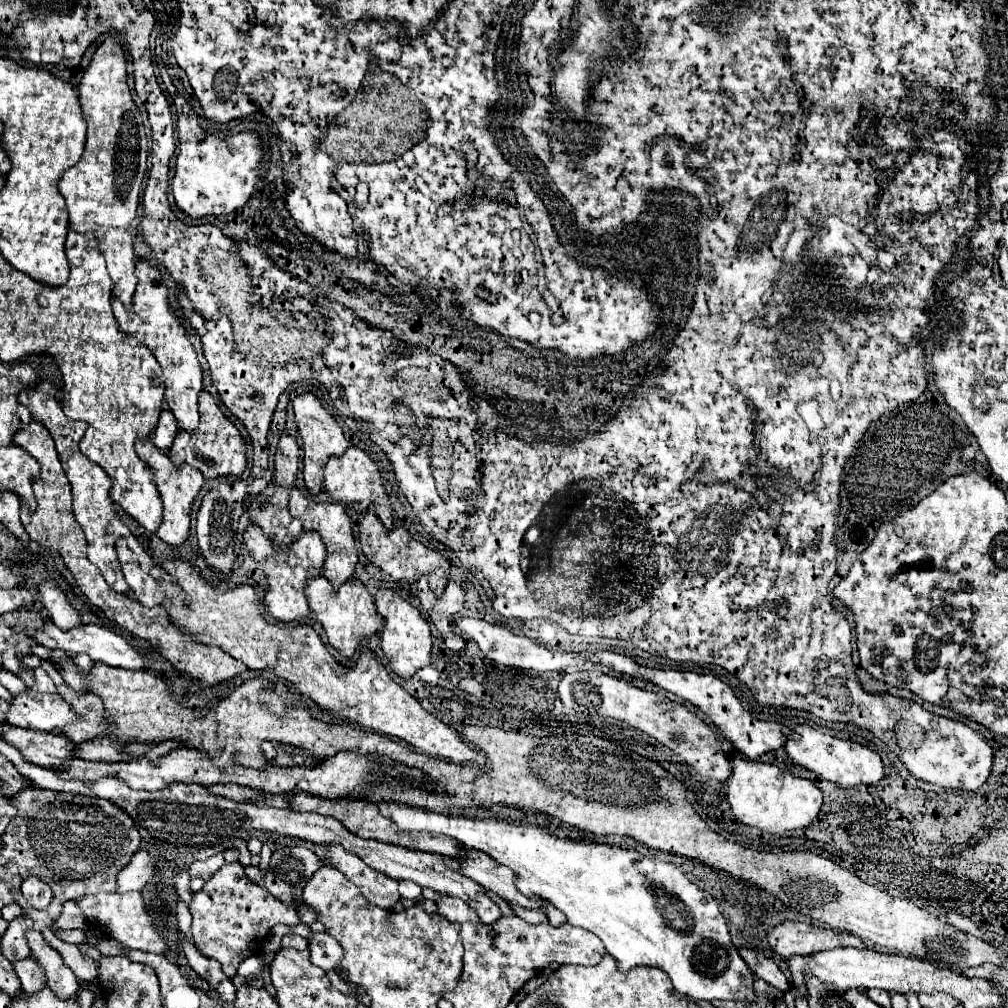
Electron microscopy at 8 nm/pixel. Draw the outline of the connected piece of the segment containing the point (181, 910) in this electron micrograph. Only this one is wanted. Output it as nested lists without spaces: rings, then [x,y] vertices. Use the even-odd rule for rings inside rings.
[[[178,899],[176,909],[176,920],[178,927],[184,935],[186,935],[186,939],[192,939],[191,933],[191,924],[192,924],[192,916],[189,912],[189,909],[185,902],[182,899]]]

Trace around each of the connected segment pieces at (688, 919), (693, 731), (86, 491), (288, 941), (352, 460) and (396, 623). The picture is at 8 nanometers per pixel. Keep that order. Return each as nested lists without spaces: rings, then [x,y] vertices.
[[[364,793],[362,799],[366,801],[372,801],[376,805],[380,805],[380,811],[390,817],[400,829],[404,831],[430,831],[430,833],[442,833],[442,835],[448,835],[448,837],[454,837],[456,841],[460,841],[462,845],[466,845],[468,849],[478,849],[478,851],[484,851],[488,857],[492,857],[494,861],[498,861],[500,865],[506,865],[510,867],[516,875],[518,875],[518,889],[532,897],[540,897],[544,901],[550,901],[556,909],[560,909],[568,923],[570,925],[576,925],[576,927],[582,927],[594,935],[598,935],[606,947],[606,951],[618,961],[618,967],[628,971],[632,967],[638,967],[638,965],[648,965],[648,967],[656,967],[656,969],[662,969],[664,973],[668,973],[674,989],[694,1001],[714,1001],[714,999],[722,999],[722,1001],[746,1001],[746,1003],[756,1003],[756,993],[754,993],[754,975],[750,971],[750,967],[744,963],[744,959],[740,957],[738,949],[732,945],[730,941],[730,935],[728,935],[728,927],[726,927],[726,921],[718,909],[718,903],[712,899],[710,893],[702,891],[700,887],[696,887],[684,873],[678,871],[678,867],[674,863],[666,863],[666,861],[660,861],[660,859],[652,859],[652,857],[644,857],[642,853],[634,851],[634,849],[622,849],[620,845],[610,845],[610,843],[598,843],[596,839],[584,835],[582,843],[572,843],[572,841],[564,841],[564,839],[556,839],[554,835],[550,835],[546,829],[538,827],[538,825],[526,825],[526,823],[508,823],[508,821],[496,821],[496,819],[468,819],[468,817],[446,817],[446,815],[440,815],[440,813],[430,813],[422,807],[412,807],[408,803],[402,803],[402,801],[392,801],[392,799],[386,799],[378,793]]]
[[[598,669],[574,671],[574,673],[564,675],[564,679],[558,685],[558,691],[560,691],[560,701],[568,707],[576,703],[580,711],[592,709],[602,717],[614,717],[614,719],[626,721],[630,727],[636,727],[648,733],[650,737],[658,739],[662,745],[678,753],[700,775],[712,777],[716,781],[726,781],[732,773],[730,761],[724,755],[720,741],[716,739],[716,733],[712,731],[712,727],[708,727],[696,713],[688,711],[682,703],[670,701],[648,689],[640,689],[626,679],[606,675]]]
[[[42,377],[38,379],[32,387],[28,387],[26,391],[20,393],[20,401],[24,405],[28,405],[30,413],[34,419],[42,421],[44,427],[50,431],[50,435],[54,437],[54,443],[56,443],[56,449],[58,449],[58,457],[60,457],[60,463],[68,475],[68,481],[72,485],[72,511],[74,511],[74,517],[76,521],[80,523],[80,527],[84,529],[84,535],[86,535],[86,541],[88,541],[88,559],[100,569],[100,573],[104,575],[106,583],[118,591],[118,593],[128,593],[128,585],[124,581],[124,575],[122,575],[122,569],[120,569],[120,563],[116,559],[116,551],[114,551],[114,541],[116,537],[124,537],[128,541],[128,547],[134,549],[134,551],[142,551],[140,543],[136,541],[136,537],[130,533],[130,529],[120,521],[120,517],[116,515],[116,509],[114,509],[114,501],[110,499],[110,477],[104,473],[104,469],[100,469],[96,463],[88,461],[88,457],[84,457],[78,449],[78,443],[88,427],[86,421],[70,421],[64,411],[62,411],[62,403],[56,399],[56,395],[52,395],[50,391],[56,389],[56,385],[48,379],[48,377]]]
[[[284,935],[284,937],[282,937],[282,947],[306,949],[306,947],[308,947],[308,939],[304,939],[304,937],[300,937],[300,935]]]
[[[348,447],[344,451],[344,455],[340,457],[330,457],[324,469],[324,489],[332,495],[334,501],[338,503],[346,503],[350,507],[354,507],[356,511],[364,513],[372,503],[376,505],[376,515],[382,519],[382,523],[386,525],[386,529],[390,531],[394,525],[394,513],[392,513],[392,503],[388,499],[388,493],[382,485],[382,477],[380,477],[380,469],[378,465],[370,459],[370,455],[358,447]]]
[[[378,589],[376,595],[376,605],[378,605],[378,613],[384,615],[386,623],[384,623],[384,631],[382,631],[382,649],[384,655],[390,661],[390,669],[408,679],[412,677],[420,667],[430,663],[430,651],[432,651],[432,635],[430,635],[430,625],[428,621],[422,617],[422,613],[410,605],[406,599],[402,599],[394,589]]]

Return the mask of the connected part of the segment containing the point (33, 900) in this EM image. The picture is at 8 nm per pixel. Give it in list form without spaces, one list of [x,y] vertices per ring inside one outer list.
[[[28,877],[26,885],[22,885],[22,895],[34,909],[46,909],[52,903],[52,889],[38,877]]]

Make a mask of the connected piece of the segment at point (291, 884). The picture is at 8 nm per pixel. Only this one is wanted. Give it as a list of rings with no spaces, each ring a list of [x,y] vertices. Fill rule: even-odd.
[[[292,845],[292,847],[278,847],[278,849],[272,853],[272,859],[270,859],[270,867],[268,867],[268,869],[262,871],[260,867],[248,865],[248,867],[246,867],[246,873],[248,873],[250,881],[256,881],[258,885],[268,887],[268,891],[270,891],[276,899],[280,899],[280,901],[286,903],[288,907],[294,907],[294,909],[298,911],[300,921],[310,927],[312,923],[318,921],[318,913],[316,913],[308,903],[304,903],[304,901],[302,901],[302,903],[296,903],[294,897],[302,897],[304,885],[306,885],[308,879],[314,875],[314,871],[320,869],[320,867],[322,867],[322,859],[320,859],[314,851],[310,851],[310,849],[302,847],[302,845]]]

